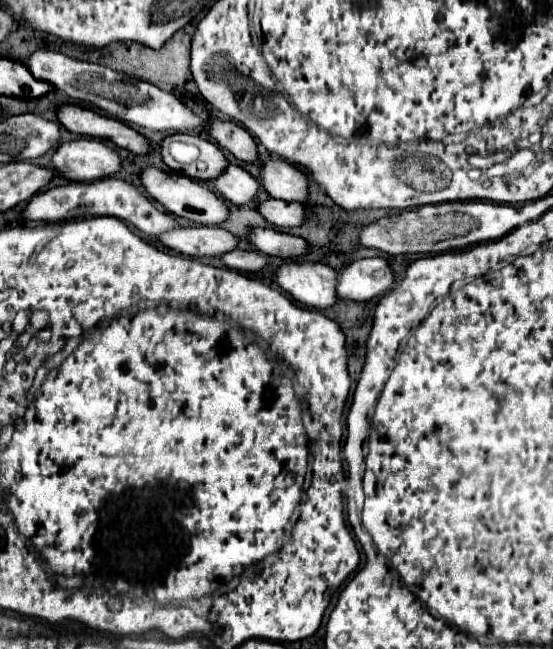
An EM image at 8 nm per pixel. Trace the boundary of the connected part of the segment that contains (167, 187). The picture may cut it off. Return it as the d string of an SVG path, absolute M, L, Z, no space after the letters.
M148 166L146 170L142 170L140 174L142 186L148 190L148 194L158 200L168 212L180 216L180 218L188 218L196 224L206 224L206 226L218 226L224 220L228 220L228 206L224 202L224 198L220 198L214 190L210 190L206 184L194 182L184 174L168 174L162 172L154 166Z

